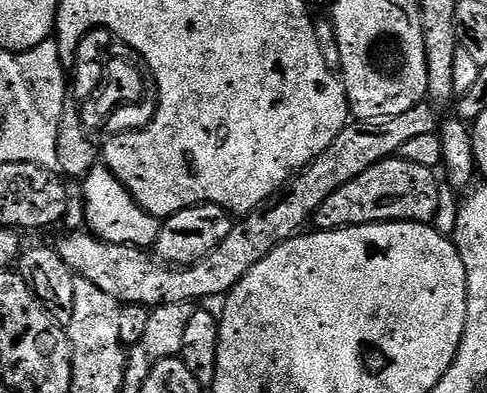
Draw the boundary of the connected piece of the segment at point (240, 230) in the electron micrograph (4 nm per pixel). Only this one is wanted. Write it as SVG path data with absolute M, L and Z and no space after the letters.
M424 100L409 108L409 112L401 112L401 116L348 122L341 136L337 136L337 140L333 140L333 144L329 144L329 148L321 152L317 160L300 170L274 198L263 203L258 210L242 215L218 248L192 266L172 268L156 260L146 249L104 242L90 232L64 233L64 238L57 244L58 254L73 273L91 281L120 304L154 308L199 304L202 298L222 299L253 267L261 264L269 252L276 250L282 242L296 237L306 227L303 225L306 222L308 225L314 219L317 208L321 208L321 204L325 204L325 200L337 192L337 188L345 188L349 180L361 176L361 172L373 168L373 164L396 157L407 141L414 140L416 136L436 133L441 118L435 115L434 108L430 101Z

